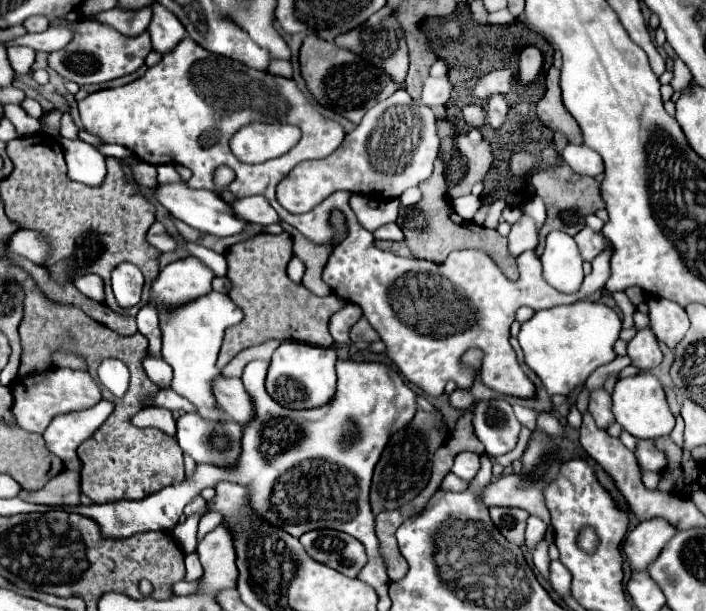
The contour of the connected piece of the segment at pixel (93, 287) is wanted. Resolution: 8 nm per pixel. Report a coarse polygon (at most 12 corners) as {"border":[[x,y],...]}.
{"border":[[80,275],[74,285],[90,299],[104,301],[100,275]]}

